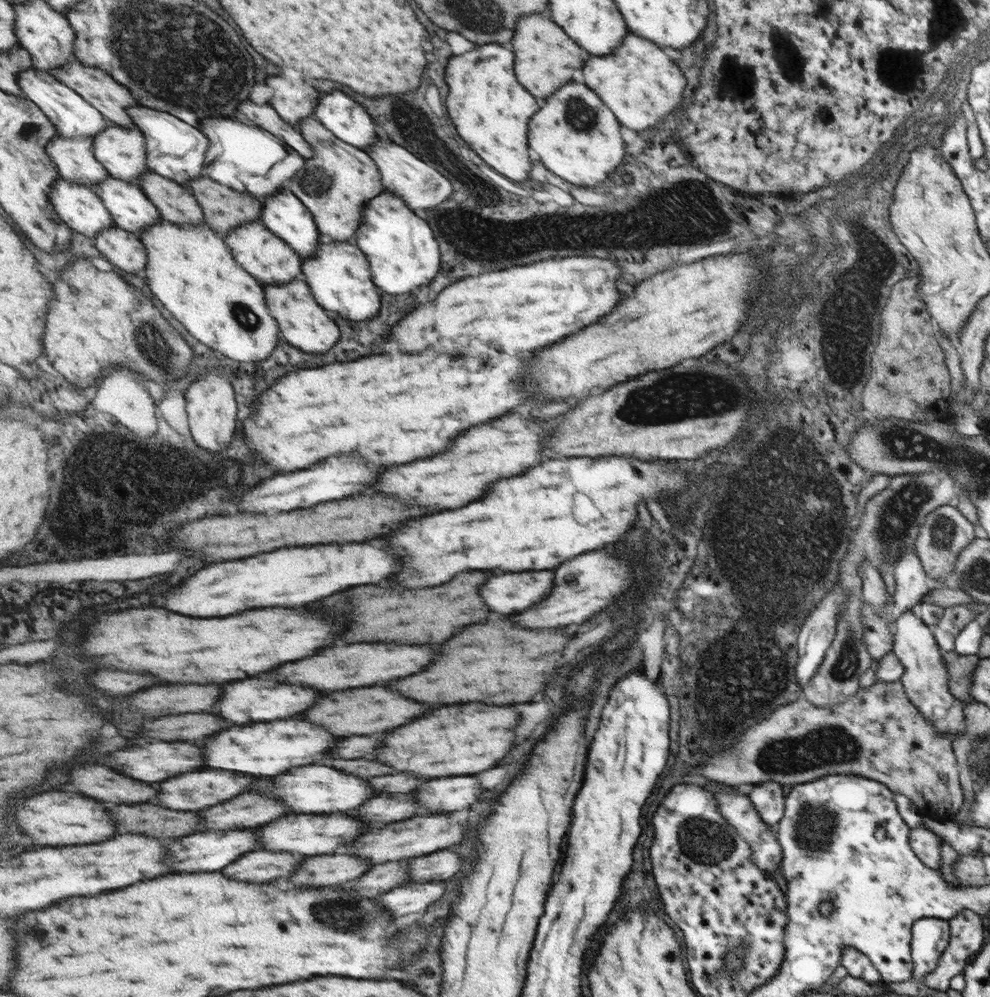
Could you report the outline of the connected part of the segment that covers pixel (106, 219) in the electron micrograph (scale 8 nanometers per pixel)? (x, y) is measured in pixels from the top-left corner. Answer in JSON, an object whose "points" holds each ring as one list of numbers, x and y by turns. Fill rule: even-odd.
{"points":[[63,178,56,180,50,202,71,230,96,238,105,228,113,228,114,218,101,197,89,186]]}

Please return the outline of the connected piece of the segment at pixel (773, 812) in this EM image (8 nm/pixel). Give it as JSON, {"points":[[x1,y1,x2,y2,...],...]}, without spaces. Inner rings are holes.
{"points":[[771,781,757,783,747,795,752,799,758,814,775,834,785,805,780,785]]}

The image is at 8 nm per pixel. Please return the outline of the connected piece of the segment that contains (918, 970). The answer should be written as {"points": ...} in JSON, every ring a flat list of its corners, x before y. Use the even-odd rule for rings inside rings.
{"points":[[919,918,911,926,911,960,913,960,913,978,923,981,924,976,935,970,939,955,948,945,950,933,948,922,941,918]]}

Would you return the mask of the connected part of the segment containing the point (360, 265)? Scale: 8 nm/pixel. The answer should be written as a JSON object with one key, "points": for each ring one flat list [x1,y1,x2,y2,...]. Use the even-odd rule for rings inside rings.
{"points":[[322,239,316,253,302,259,302,269,317,302,327,310,335,310,349,320,367,320,379,314,381,293,377,292,367,255,355,242]]}

